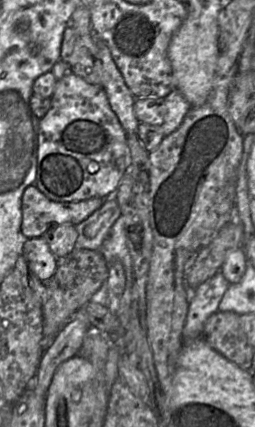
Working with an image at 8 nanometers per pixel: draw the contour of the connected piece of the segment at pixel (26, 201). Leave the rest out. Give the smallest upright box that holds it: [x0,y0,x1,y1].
[21,185,105,238]

